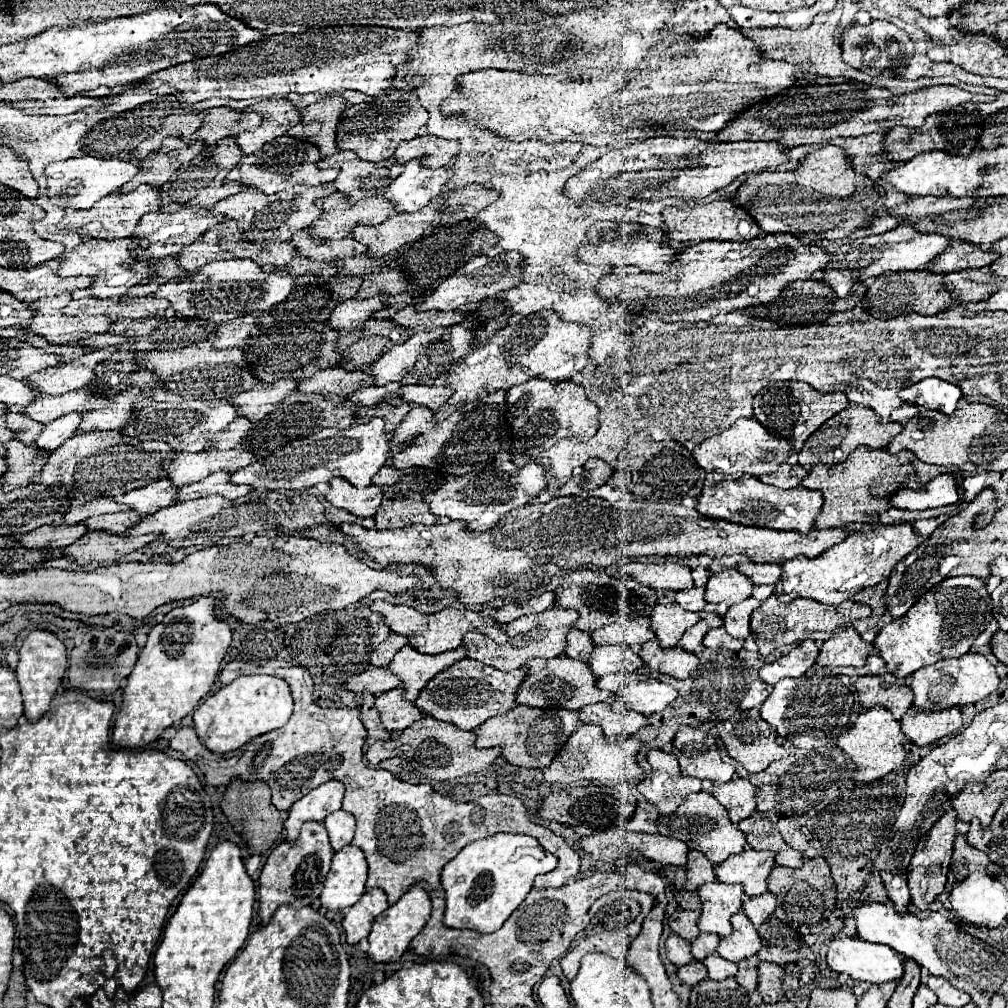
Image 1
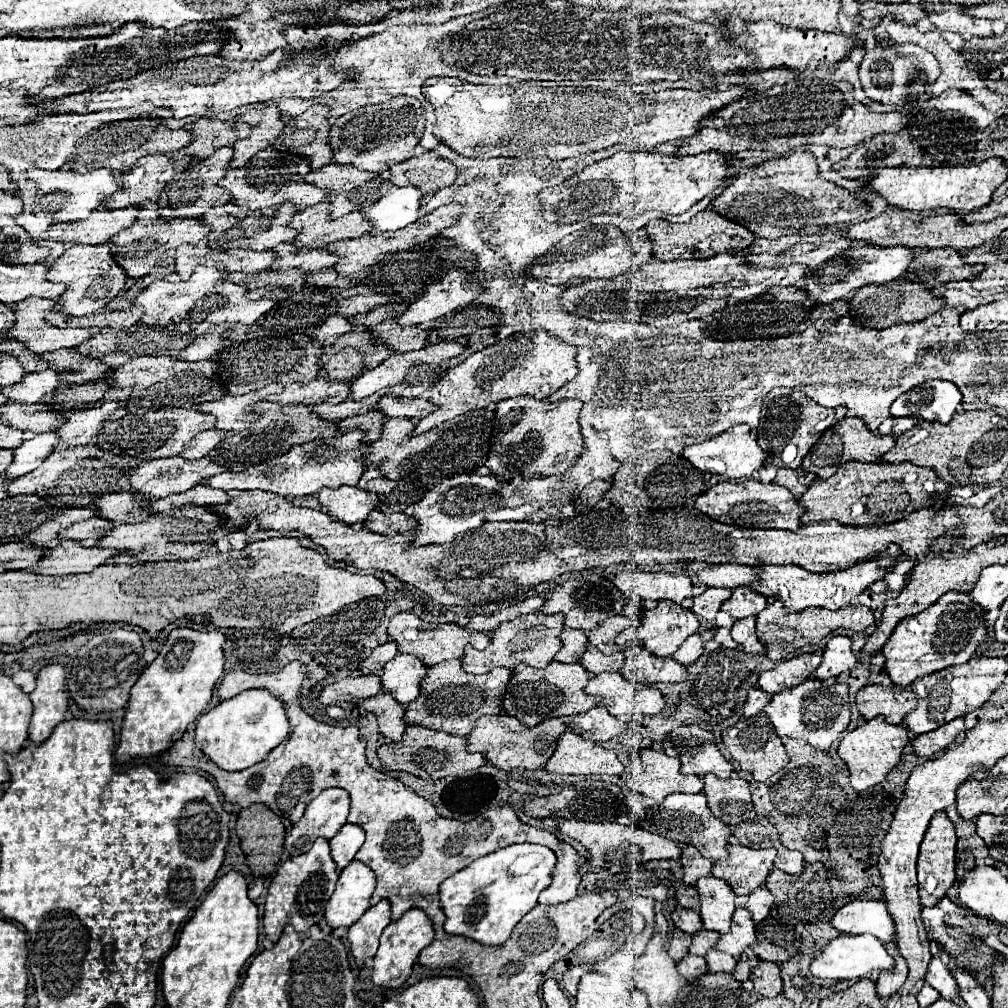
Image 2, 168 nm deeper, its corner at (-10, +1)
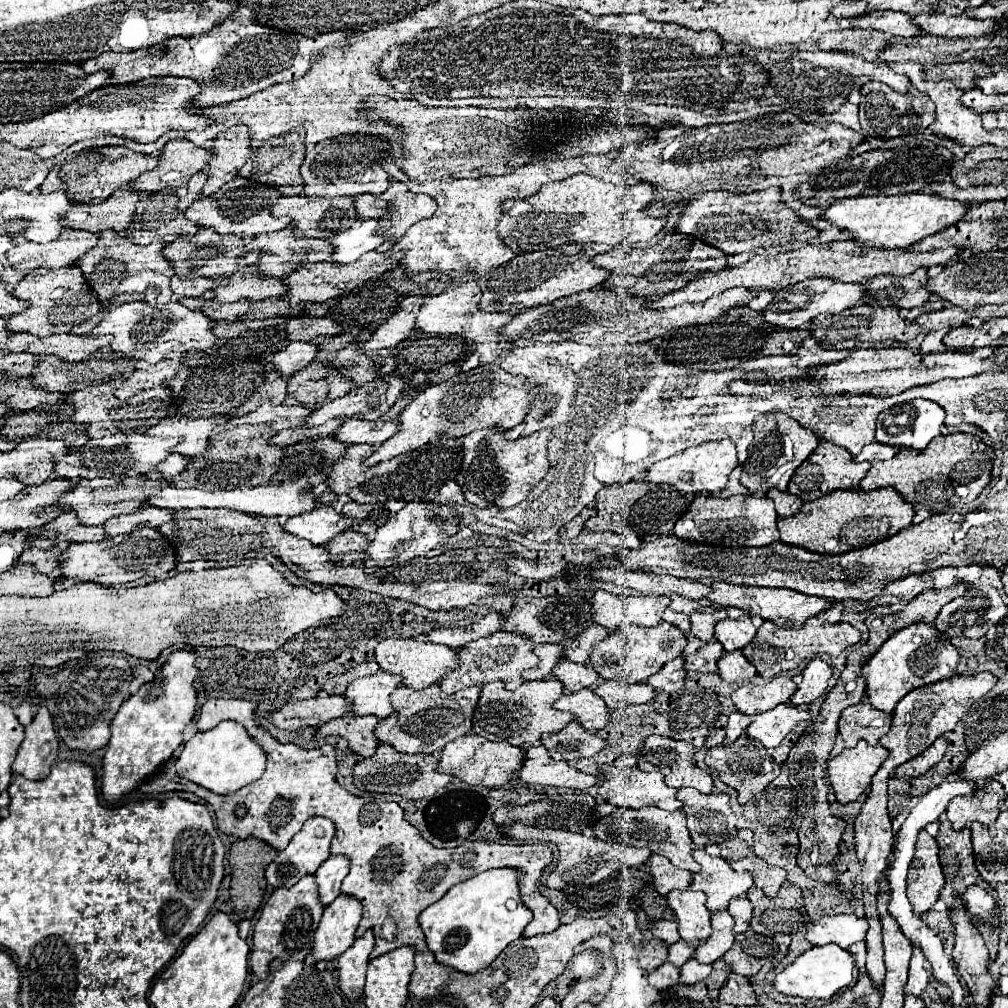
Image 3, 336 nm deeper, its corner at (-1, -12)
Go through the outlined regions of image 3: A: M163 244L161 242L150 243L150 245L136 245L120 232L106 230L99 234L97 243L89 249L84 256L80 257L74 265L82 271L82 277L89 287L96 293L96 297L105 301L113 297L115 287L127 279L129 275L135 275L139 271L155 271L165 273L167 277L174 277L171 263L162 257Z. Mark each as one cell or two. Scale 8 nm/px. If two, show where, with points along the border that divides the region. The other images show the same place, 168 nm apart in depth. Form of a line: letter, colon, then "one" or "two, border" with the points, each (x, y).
A: one

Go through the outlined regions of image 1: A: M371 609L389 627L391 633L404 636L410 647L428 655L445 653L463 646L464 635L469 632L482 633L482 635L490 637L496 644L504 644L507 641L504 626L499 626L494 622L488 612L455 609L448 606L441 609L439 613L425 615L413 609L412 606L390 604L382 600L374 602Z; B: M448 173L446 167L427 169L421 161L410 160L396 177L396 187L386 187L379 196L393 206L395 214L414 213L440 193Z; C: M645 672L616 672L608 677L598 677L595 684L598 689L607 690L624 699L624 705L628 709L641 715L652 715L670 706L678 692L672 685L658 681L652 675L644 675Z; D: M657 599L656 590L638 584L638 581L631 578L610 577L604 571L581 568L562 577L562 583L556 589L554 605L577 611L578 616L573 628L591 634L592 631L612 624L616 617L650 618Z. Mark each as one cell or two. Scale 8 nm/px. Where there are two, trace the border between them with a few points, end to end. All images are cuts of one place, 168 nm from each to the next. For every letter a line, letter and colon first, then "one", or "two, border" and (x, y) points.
A: one
B: one
C: one
D: one

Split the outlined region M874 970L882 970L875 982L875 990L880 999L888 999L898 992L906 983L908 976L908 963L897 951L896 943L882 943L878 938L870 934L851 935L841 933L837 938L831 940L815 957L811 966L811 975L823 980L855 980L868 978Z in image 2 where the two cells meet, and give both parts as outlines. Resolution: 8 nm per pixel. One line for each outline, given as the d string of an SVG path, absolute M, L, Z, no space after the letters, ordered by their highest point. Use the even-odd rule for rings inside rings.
M841 933L834 940L826 943L821 953L813 960L810 972L819 979L839 981L868 978L874 970L891 972L894 967L896 962L890 951L875 936Z
M884 943L884 946L890 951L896 962L896 967L891 972L880 972L877 982L875 982L878 997L886 1000L889 996L893 996L894 993L898 992L902 985L906 983L909 968L905 958L897 951L896 943Z

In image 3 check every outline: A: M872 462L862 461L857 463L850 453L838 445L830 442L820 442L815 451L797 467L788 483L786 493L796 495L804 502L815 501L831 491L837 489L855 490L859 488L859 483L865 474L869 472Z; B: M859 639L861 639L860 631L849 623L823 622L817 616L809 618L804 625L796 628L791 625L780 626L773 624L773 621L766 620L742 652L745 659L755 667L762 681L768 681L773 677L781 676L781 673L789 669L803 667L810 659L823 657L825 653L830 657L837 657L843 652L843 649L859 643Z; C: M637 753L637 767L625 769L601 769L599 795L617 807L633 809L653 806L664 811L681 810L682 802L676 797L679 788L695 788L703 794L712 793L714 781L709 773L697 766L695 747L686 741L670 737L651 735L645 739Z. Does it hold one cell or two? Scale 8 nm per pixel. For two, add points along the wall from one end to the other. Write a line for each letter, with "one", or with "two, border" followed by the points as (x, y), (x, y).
A: one
B: one
C: two, border (637, 767), (644, 771), (656, 770), (663, 777), (664, 781), (675, 790)

